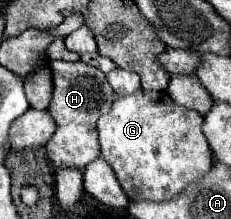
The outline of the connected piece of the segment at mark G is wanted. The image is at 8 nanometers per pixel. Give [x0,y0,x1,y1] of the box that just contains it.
[98,90,212,202]

